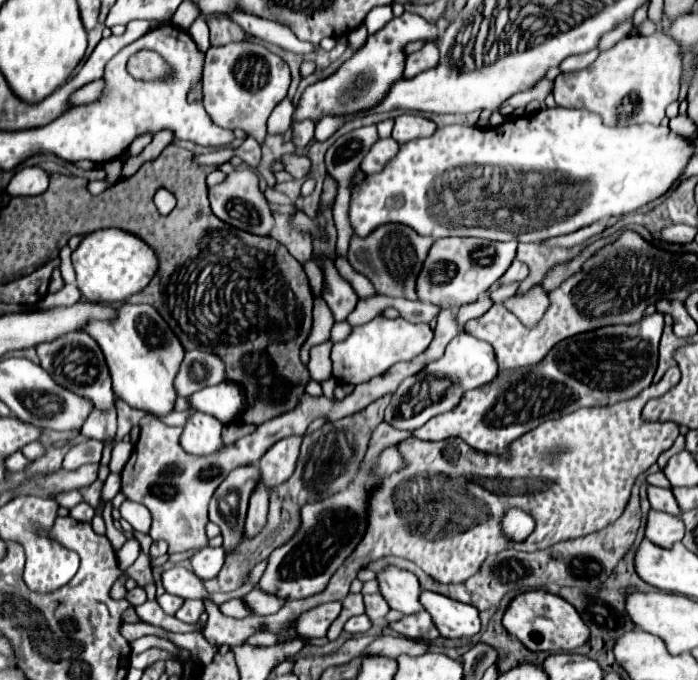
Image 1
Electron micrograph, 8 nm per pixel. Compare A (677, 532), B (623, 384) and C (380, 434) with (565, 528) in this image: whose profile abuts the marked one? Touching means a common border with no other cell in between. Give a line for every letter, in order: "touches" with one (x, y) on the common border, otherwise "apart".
A: apart
B: touches (526, 432)
C: touches (403, 440)

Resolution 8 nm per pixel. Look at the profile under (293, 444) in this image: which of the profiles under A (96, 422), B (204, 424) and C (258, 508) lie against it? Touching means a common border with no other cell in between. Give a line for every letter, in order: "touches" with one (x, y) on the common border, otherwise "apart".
A: apart
B: apart
C: touches (264, 482)

